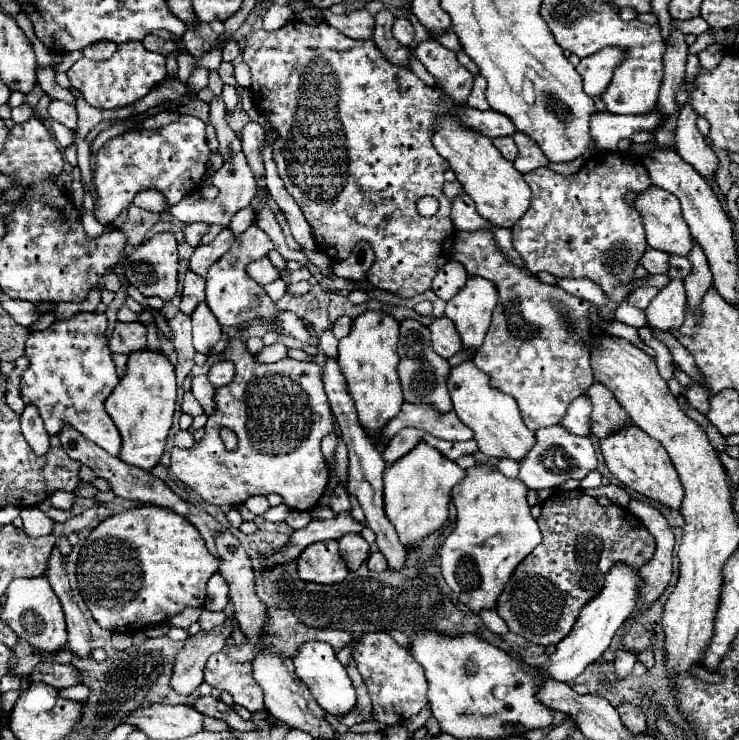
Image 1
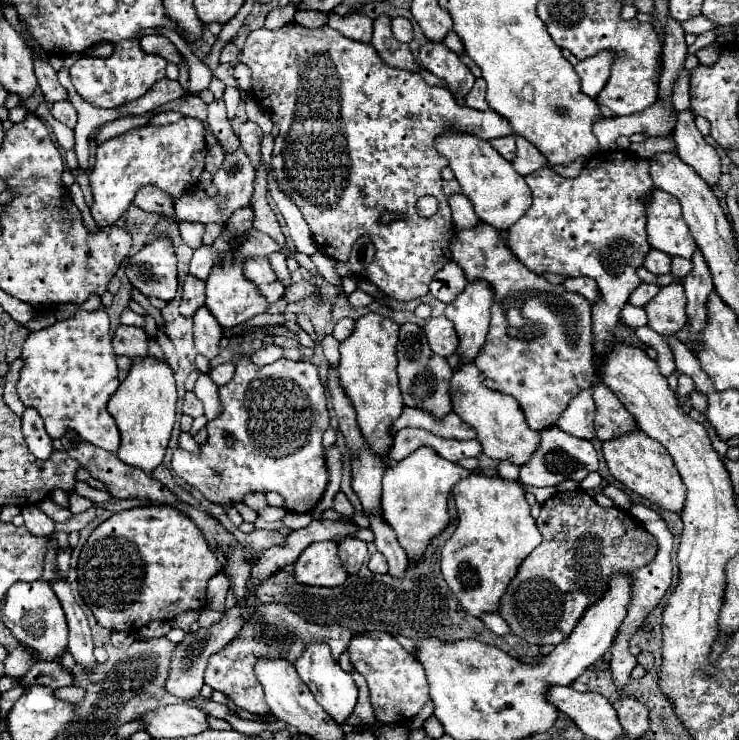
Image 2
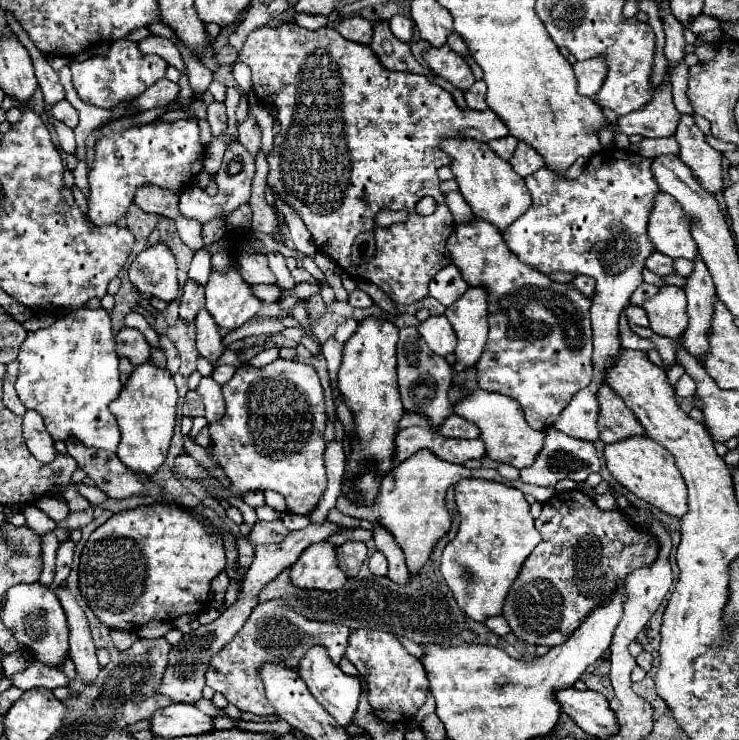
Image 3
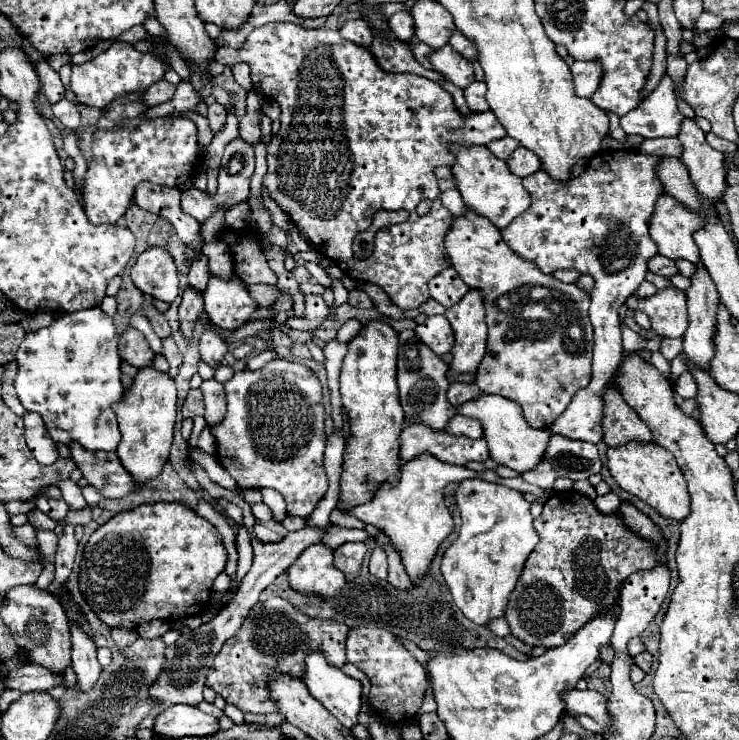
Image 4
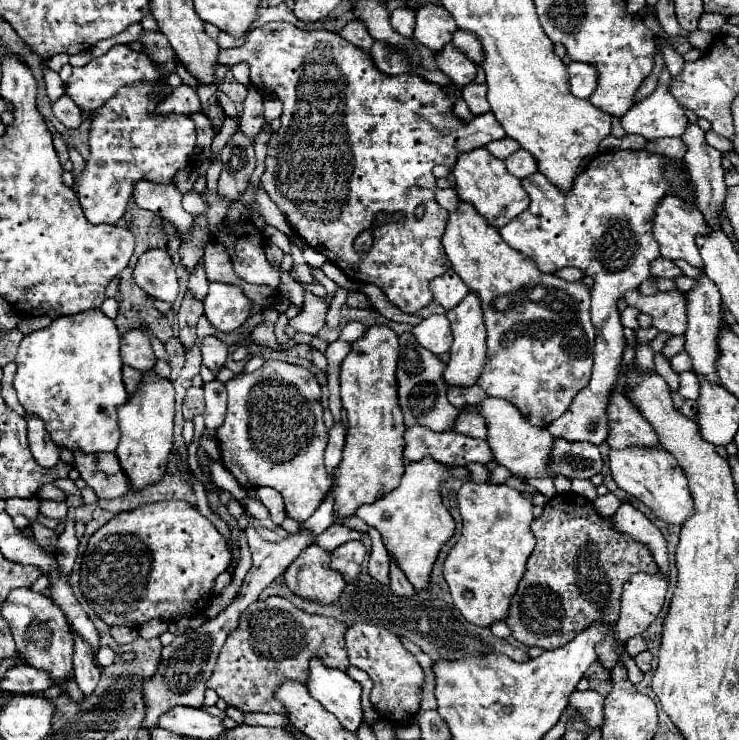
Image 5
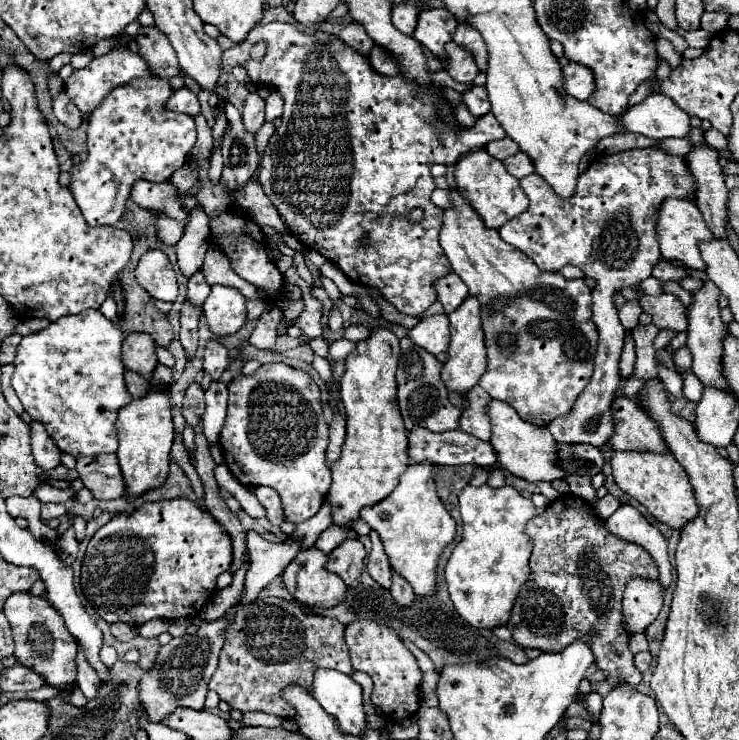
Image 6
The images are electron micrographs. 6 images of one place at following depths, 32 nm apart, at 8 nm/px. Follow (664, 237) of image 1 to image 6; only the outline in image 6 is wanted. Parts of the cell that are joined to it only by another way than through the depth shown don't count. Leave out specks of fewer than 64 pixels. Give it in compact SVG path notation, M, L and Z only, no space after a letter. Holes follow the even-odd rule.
M666 198L660 206L658 212L658 222L656 222L656 236L660 242L660 252L664 260L682 260L686 266L704 270L704 260L700 258L698 242L700 240L710 240L712 232L706 226L700 210L692 200L680 200L680 198Z

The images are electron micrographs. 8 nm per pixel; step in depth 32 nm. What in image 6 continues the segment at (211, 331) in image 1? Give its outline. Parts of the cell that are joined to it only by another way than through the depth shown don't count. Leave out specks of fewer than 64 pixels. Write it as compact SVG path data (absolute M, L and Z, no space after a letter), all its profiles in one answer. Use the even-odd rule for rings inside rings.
M208 340L206 348L204 348L204 370L210 372L212 380L220 380L220 374L226 370L228 366L228 350L224 344L216 342L216 340Z

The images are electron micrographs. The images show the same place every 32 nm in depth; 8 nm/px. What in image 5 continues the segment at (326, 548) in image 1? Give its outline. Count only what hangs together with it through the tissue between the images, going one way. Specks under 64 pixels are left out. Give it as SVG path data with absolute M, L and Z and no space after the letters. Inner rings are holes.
M318 544L308 546L284 572L288 588L306 600L322 600L324 604L338 600L346 582L340 572L330 568L330 560L332 552Z

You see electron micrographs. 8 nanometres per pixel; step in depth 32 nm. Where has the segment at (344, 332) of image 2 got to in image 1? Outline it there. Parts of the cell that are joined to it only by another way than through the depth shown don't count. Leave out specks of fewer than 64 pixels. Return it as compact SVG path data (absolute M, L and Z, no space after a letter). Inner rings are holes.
M341 316L335 321L332 332L338 340L342 339L348 334L351 328L351 322L352 319L348 316Z

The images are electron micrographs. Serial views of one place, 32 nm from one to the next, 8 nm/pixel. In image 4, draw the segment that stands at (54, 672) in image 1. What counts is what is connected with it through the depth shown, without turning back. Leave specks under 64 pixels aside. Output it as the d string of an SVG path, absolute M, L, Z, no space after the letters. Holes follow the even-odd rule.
M26 664L20 670L14 670L6 676L6 686L16 688L20 692L32 690L52 690L56 686L64 686L64 676L54 674L40 664Z

